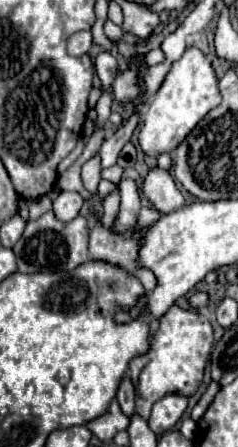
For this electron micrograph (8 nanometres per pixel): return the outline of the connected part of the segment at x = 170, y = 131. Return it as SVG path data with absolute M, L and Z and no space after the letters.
M187 47L183 57L177 59L163 85L155 93L155 97L149 101L149 107L143 115L143 127L139 133L139 143L143 153L157 157L159 153L173 151L183 137L213 109L221 103L221 93L217 87L217 77L211 61L203 55L197 47Z

